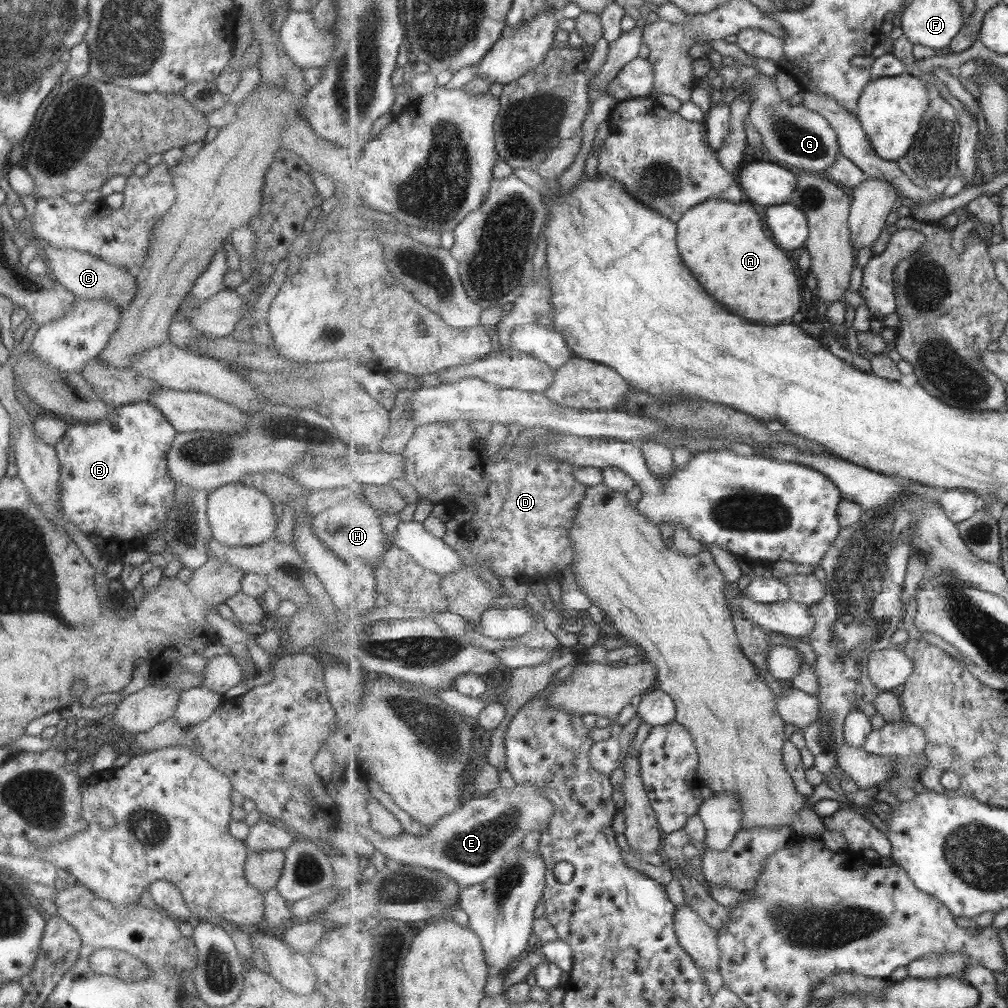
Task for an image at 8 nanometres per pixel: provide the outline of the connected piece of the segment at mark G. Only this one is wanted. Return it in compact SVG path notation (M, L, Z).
M758 72L747 81L754 93L751 122L762 133L765 153L775 162L797 171L801 169L818 173L828 171L842 153L838 131L820 112L814 112L804 104L784 100L778 92L776 79L777 73L770 76Z

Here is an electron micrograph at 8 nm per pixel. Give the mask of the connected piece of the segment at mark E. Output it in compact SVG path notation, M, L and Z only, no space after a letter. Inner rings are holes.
M520 786L494 790L488 797L468 799L464 807L456 809L429 827L425 835L404 833L384 836L376 833L374 846L382 860L392 859L406 865L425 866L440 870L465 888L484 884L504 867L506 858L524 844L524 838L534 832L546 833L556 813L556 804L542 796L538 786Z

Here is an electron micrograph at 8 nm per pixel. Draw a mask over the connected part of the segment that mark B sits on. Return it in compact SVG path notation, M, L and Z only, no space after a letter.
M148 401L134 402L112 409L110 416L101 422L71 422L69 430L64 437L53 447L60 464L60 481L59 481L59 502L63 508L63 512L70 518L71 524L79 528L96 546L97 550L104 555L110 557L111 554L121 559L130 550L139 550L145 548L145 539L151 532L156 532L162 528L168 513L172 509L173 497L176 493L176 483L169 475L169 466L167 455L172 447L173 441L177 434L175 428L170 424L166 417Z

